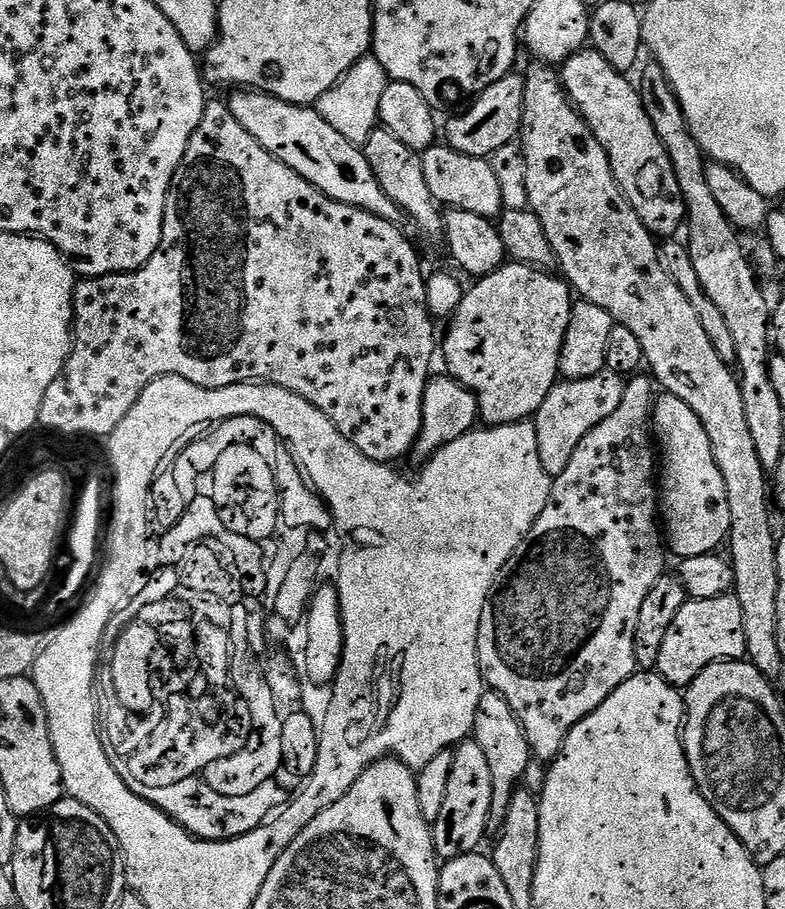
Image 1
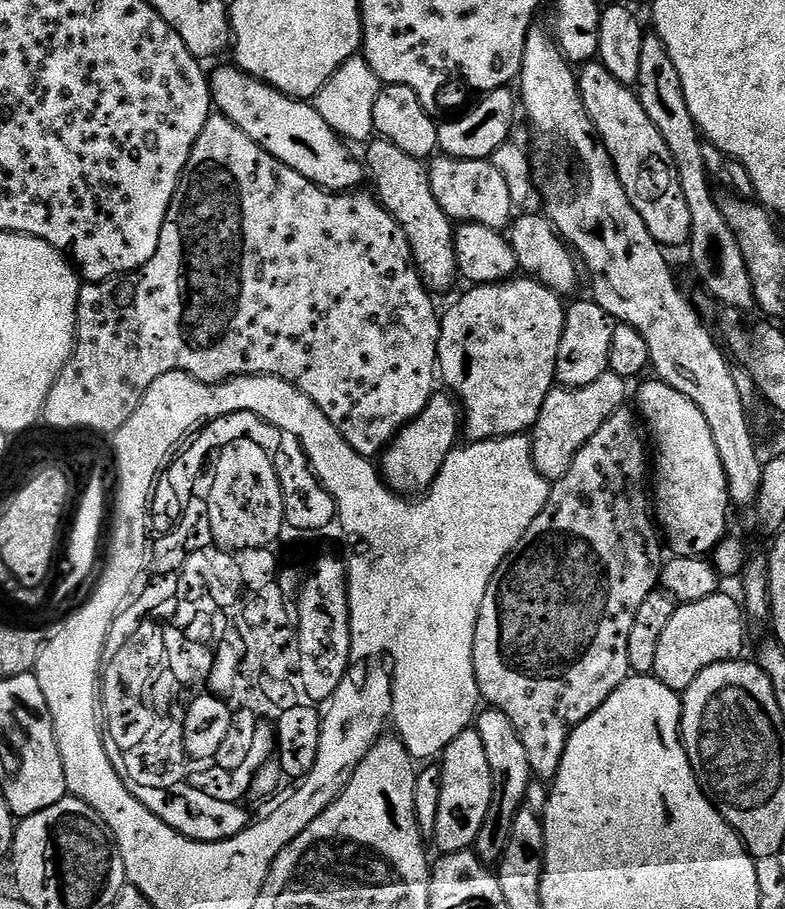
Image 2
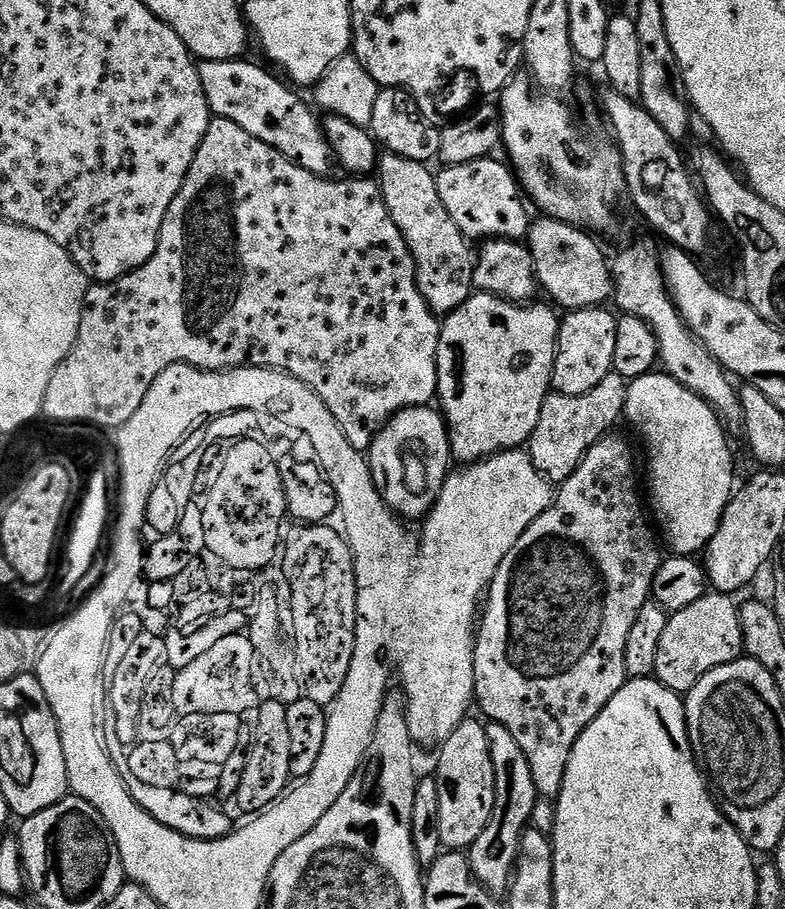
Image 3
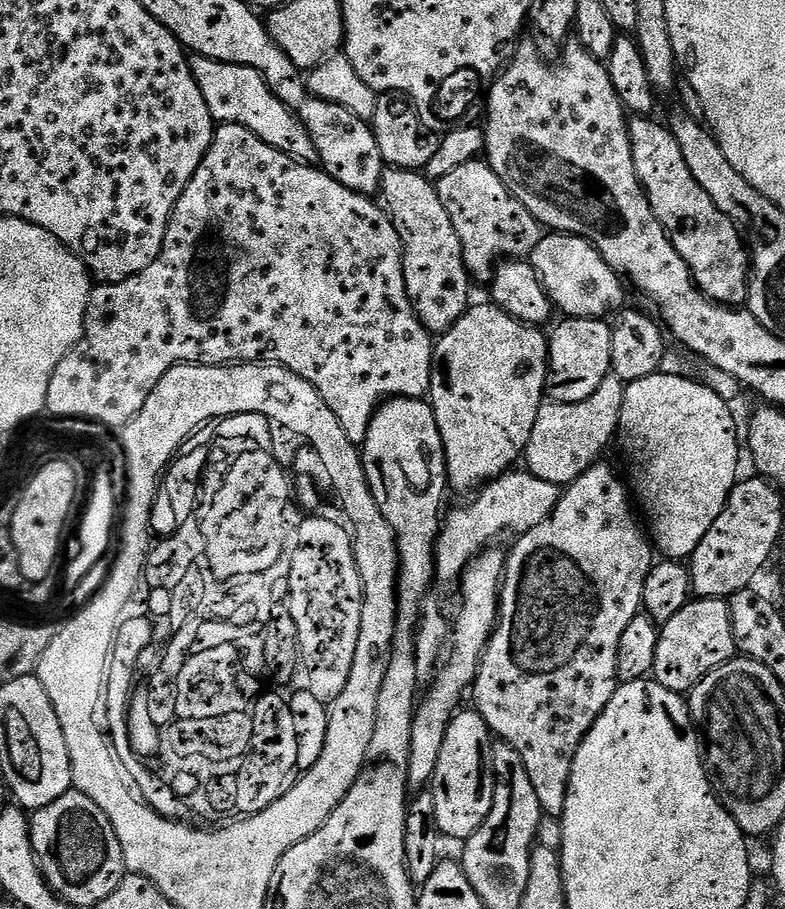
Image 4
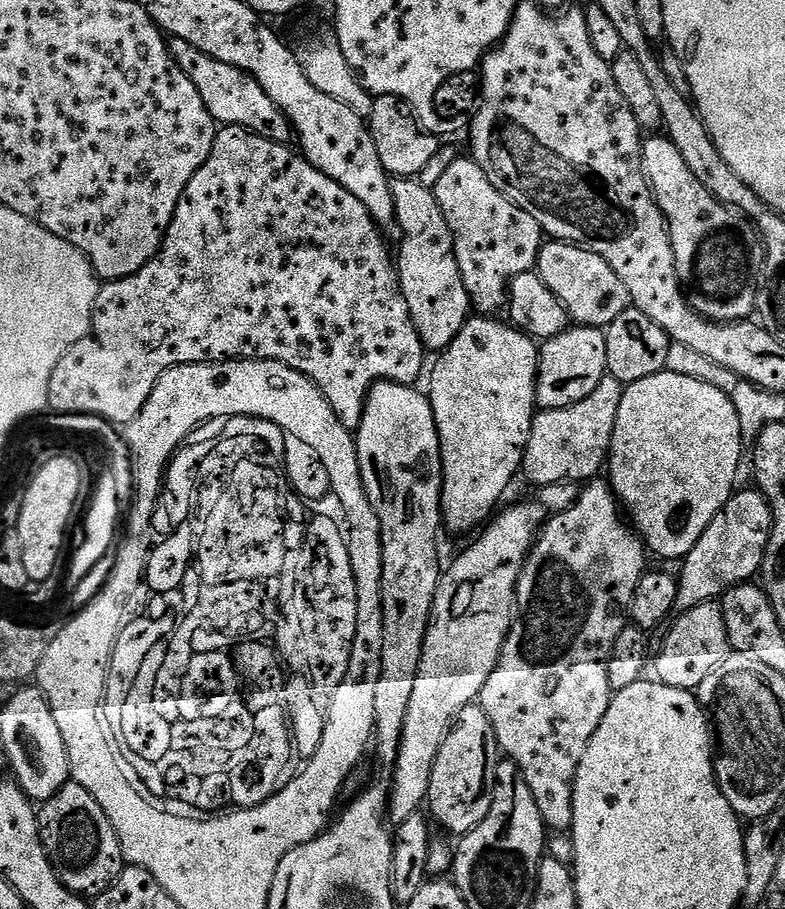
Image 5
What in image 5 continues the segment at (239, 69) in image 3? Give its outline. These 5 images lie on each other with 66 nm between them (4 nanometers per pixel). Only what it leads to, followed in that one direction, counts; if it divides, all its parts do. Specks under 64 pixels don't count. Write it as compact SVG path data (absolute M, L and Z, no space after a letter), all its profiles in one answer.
M172 38L168 40L168 49L174 62L178 62L190 82L194 82L202 102L206 102L206 110L210 110L217 125L247 128L249 132L257 132L267 140L288 142L293 139L294 133L287 118L278 110L278 106L274 106L274 102L270 102L270 94L258 86L253 76L234 66L226 66L226 62L218 62L218 58L202 54L202 50L190 46L190 42Z

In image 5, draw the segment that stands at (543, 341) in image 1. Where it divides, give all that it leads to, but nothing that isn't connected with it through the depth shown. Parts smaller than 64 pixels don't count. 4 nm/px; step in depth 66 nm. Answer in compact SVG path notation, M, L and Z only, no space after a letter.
M476 314L468 319L462 330L458 330L458 338L454 338L448 349L435 357L432 381L426 387L440 439L444 475L440 491L440 514L447 531L448 528L452 532L470 532L476 527L479 529L480 522L484 519L487 521L497 511L496 503L503 498L512 479L523 469L530 430L538 411L536 375L540 365L540 350L537 341L519 328L512 327L511 323L496 319L500 318L489 318L484 314Z

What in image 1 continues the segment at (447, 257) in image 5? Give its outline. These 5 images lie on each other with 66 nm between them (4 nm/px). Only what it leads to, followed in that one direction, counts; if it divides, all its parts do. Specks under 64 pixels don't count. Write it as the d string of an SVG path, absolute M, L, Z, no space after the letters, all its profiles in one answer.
M378 126L366 138L362 145L366 154L366 162L370 162L370 170L374 170L374 178L378 178L378 186L386 190L386 198L394 202L404 211L409 221L413 220L428 236L439 237L444 230L444 217L441 205L436 203L434 194L430 194L430 185L426 182L426 174L422 170L421 153L410 150L399 138L394 138L390 130Z

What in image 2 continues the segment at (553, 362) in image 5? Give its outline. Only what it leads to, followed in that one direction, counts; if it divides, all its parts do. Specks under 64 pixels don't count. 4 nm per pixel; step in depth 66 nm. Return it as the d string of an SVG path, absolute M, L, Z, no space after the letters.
M585 298L577 304L569 303L564 314L562 342L558 346L556 384L565 388L581 388L602 378L602 374L609 371L610 341L614 338L615 329L612 317L595 300Z

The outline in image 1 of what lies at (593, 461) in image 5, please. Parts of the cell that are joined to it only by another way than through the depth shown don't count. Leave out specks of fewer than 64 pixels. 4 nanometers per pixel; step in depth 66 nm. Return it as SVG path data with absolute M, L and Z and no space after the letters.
M605 370L581 380L561 379L550 390L550 394L546 394L546 402L542 402L536 411L534 423L538 434L538 459L548 476L554 478L562 474L570 458L574 458L578 442L582 442L582 438L586 438L594 426L606 422L606 418L618 410L625 383L625 377Z

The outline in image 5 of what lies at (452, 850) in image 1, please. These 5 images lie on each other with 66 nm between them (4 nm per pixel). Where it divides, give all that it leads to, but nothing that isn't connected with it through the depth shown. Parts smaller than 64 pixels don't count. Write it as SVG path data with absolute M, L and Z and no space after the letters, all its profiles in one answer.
M479 703L467 704L452 721L452 729L442 742L442 750L438 750L434 774L430 774L426 804L429 809L432 807L431 819L455 834L474 830L474 826L478 826L482 818L490 814L497 763L496 735L494 726L490 726L490 718L486 718L486 710L482 710Z

